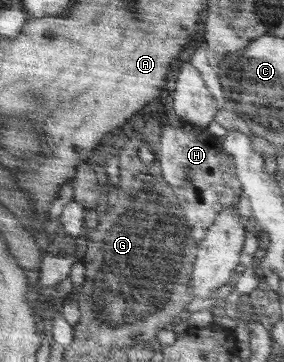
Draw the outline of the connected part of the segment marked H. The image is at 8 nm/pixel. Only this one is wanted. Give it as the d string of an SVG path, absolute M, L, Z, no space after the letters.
M188 121L162 125L157 152L160 168L164 170L165 181L176 190L177 200L184 209L188 224L193 224L193 239L199 244L219 213L229 207L235 207L237 214L241 214L243 227L253 227L250 200L242 192L232 156L223 150L221 143L221 139L210 135L207 128L197 127Z

